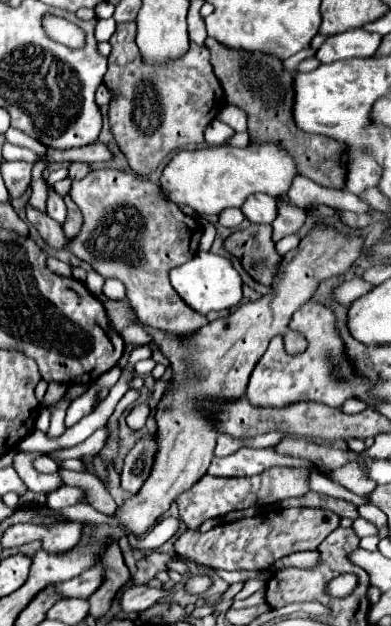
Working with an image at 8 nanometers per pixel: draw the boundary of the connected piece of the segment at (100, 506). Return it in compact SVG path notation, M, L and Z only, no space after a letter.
M59 471L59 473L61 473L61 479L65 485L73 485L73 487L83 489L87 495L87 503L91 507L95 507L97 511L101 511L105 515L113 515L117 511L117 503L113 501L105 483L97 475L77 473L77 471Z

